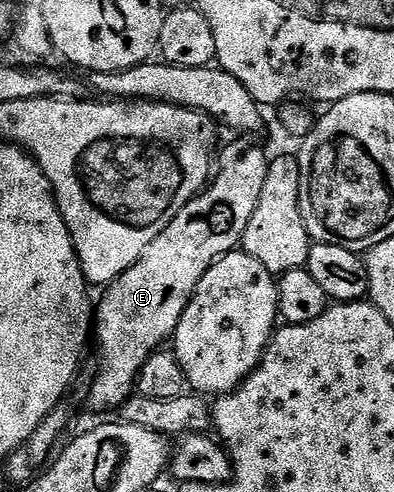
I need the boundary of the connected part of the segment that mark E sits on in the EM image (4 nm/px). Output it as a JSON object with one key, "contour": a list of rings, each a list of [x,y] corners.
{"contour":[[[259,145],[229,146],[203,192],[181,207],[173,223],[145,247],[133,267],[106,286],[107,294],[100,301],[98,298],[93,313],[93,341],[99,344],[103,360],[87,393],[93,408],[118,410],[136,392],[139,372],[152,353],[174,338],[177,323],[181,323],[181,315],[185,315],[185,307],[205,271],[242,242],[245,227],[257,211],[268,164],[269,153]]]}

